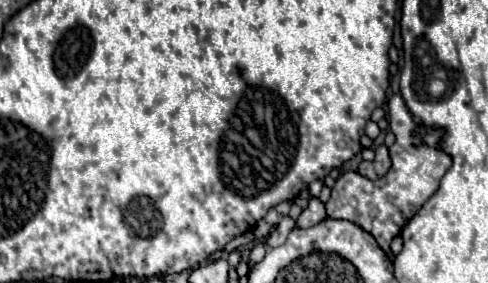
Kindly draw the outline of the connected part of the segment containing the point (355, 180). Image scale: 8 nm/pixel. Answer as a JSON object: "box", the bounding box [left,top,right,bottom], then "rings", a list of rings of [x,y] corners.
{"box":[326,96,452,256],"rings":[[[392,96],[388,108],[390,108],[390,130],[396,134],[396,142],[390,148],[392,166],[388,174],[378,180],[364,178],[362,174],[352,170],[340,174],[332,188],[332,196],[326,202],[326,212],[328,218],[342,218],[362,226],[366,232],[370,232],[376,238],[382,250],[390,256],[392,238],[400,234],[406,222],[438,190],[440,178],[450,168],[452,158],[442,148],[430,148],[422,142],[420,134],[424,134],[424,128],[412,120],[400,96]]]}

